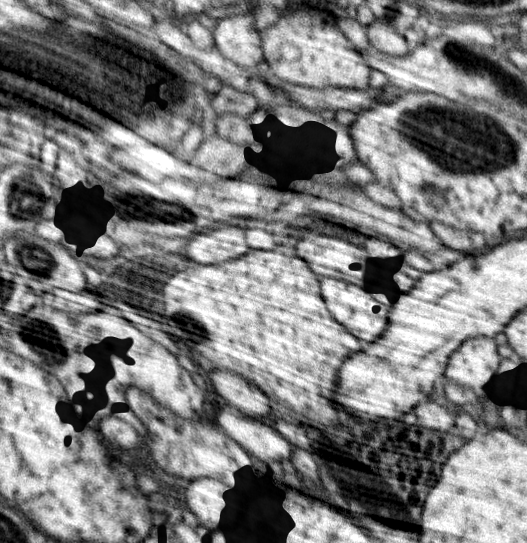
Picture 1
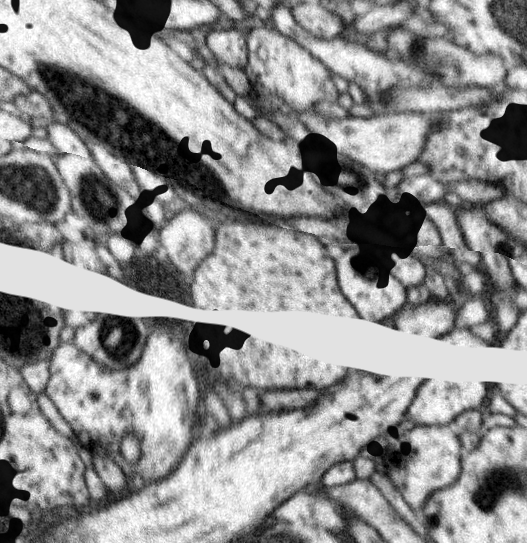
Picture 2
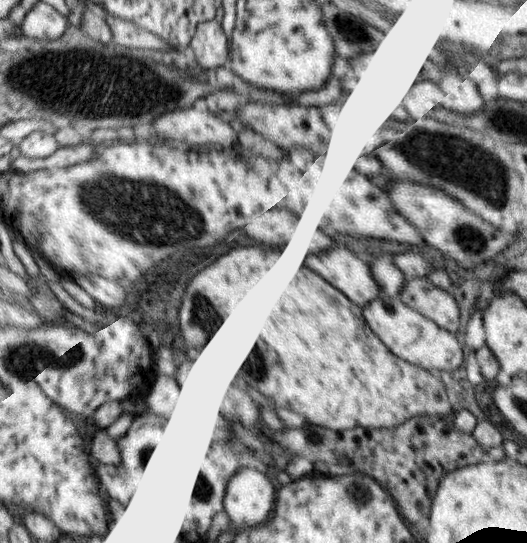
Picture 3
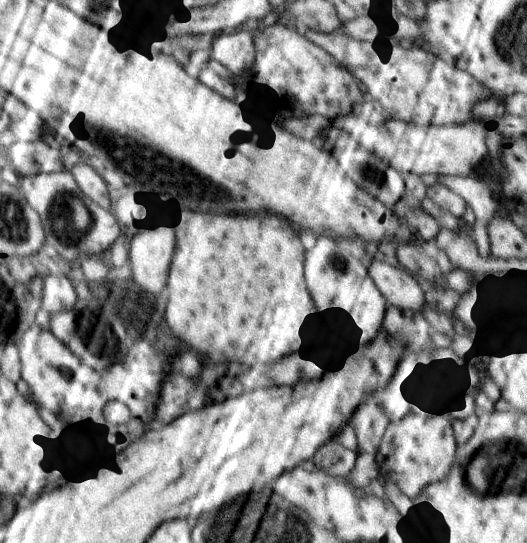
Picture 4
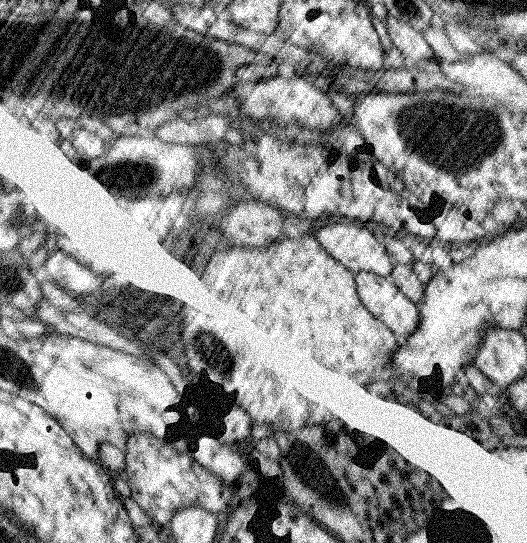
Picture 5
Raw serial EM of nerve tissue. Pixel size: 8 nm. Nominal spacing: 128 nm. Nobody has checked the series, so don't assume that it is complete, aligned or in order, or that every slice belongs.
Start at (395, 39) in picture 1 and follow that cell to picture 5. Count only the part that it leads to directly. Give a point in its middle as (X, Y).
(410, 44)

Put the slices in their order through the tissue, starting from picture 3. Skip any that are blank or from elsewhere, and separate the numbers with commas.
3, 5, 1, 2, 4

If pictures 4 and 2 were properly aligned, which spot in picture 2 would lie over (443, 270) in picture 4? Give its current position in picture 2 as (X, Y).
(463, 256)

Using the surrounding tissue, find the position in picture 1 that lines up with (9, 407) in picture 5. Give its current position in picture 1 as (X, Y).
(26, 377)

